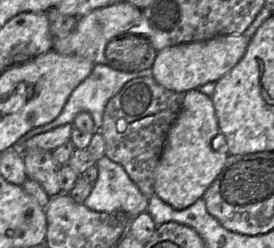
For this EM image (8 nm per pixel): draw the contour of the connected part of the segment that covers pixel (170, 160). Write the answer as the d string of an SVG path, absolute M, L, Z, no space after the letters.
M192 89L185 93L181 110L170 127L155 171L154 193L175 209L203 198L229 156L211 97Z

